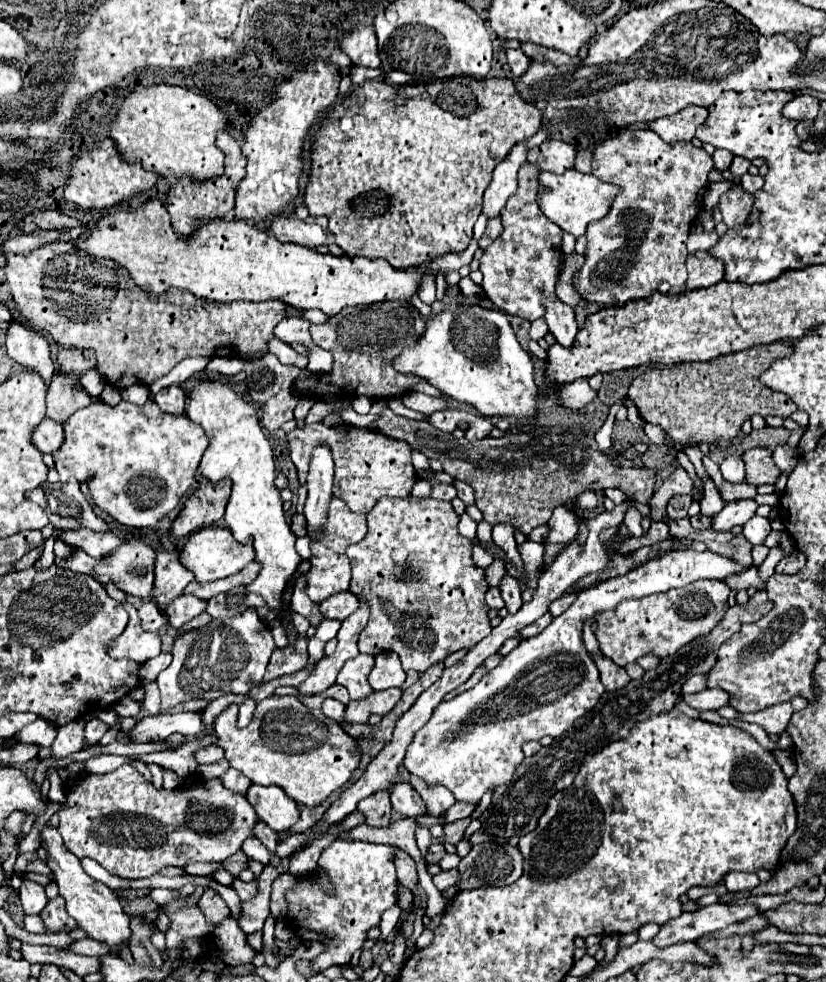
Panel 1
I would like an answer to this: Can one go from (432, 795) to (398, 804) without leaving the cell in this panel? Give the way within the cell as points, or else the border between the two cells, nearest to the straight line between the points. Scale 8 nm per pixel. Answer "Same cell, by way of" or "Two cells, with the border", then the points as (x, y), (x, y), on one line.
Two cells, with the border (409, 779), (409, 781), (411, 781), (411, 785), (414, 787), (414, 790), (417, 790), (418, 794), (422, 797), (422, 800), (426, 805), (427, 813)

